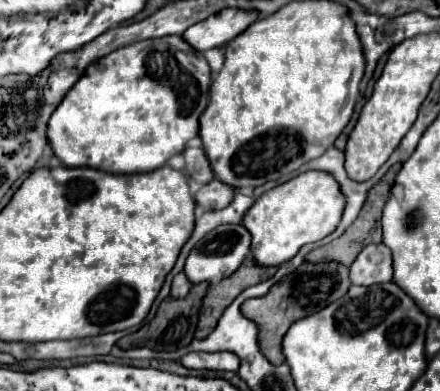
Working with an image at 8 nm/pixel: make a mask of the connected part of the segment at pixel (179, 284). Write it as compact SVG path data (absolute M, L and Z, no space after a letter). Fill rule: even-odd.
M177 273L175 279L173 279L173 285L171 285L171 297L185 297L191 289L191 281L187 281L185 273Z

